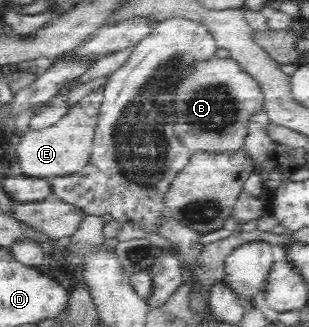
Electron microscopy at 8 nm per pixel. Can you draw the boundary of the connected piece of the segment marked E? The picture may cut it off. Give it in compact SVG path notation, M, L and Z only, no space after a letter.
M104 86L89 91L68 113L54 125L41 130L29 129L16 147L19 158L19 171L31 179L52 180L57 177L71 176L89 164L97 112L104 99Z

